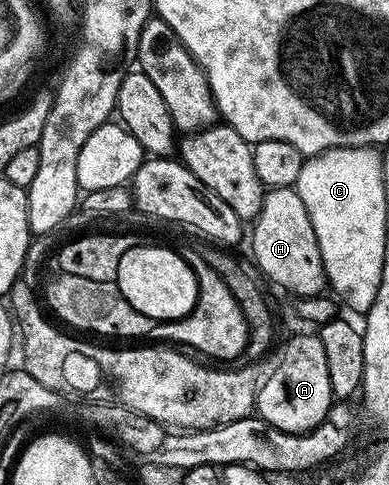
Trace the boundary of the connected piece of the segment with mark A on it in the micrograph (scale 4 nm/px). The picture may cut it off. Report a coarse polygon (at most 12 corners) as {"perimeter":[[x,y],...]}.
{"perimeter":[[318,333],[283,347],[255,395],[271,426],[304,434],[333,404]]}

